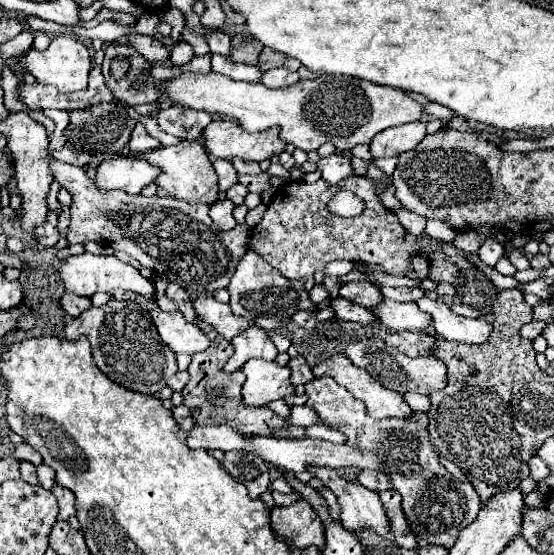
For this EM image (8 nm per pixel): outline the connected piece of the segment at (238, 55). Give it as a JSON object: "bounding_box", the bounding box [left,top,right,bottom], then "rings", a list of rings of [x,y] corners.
{"bounding_box":[232,39,262,65],"rings":[[[244,39],[240,47],[232,47],[232,61],[236,63],[248,63],[258,65],[258,55],[262,51],[262,45],[256,39]]]}

